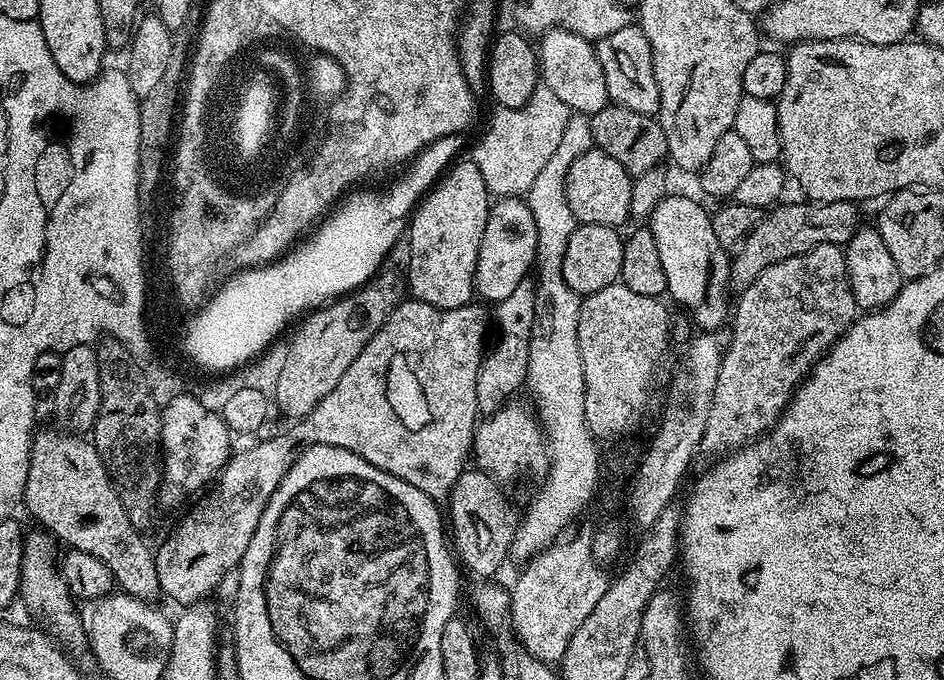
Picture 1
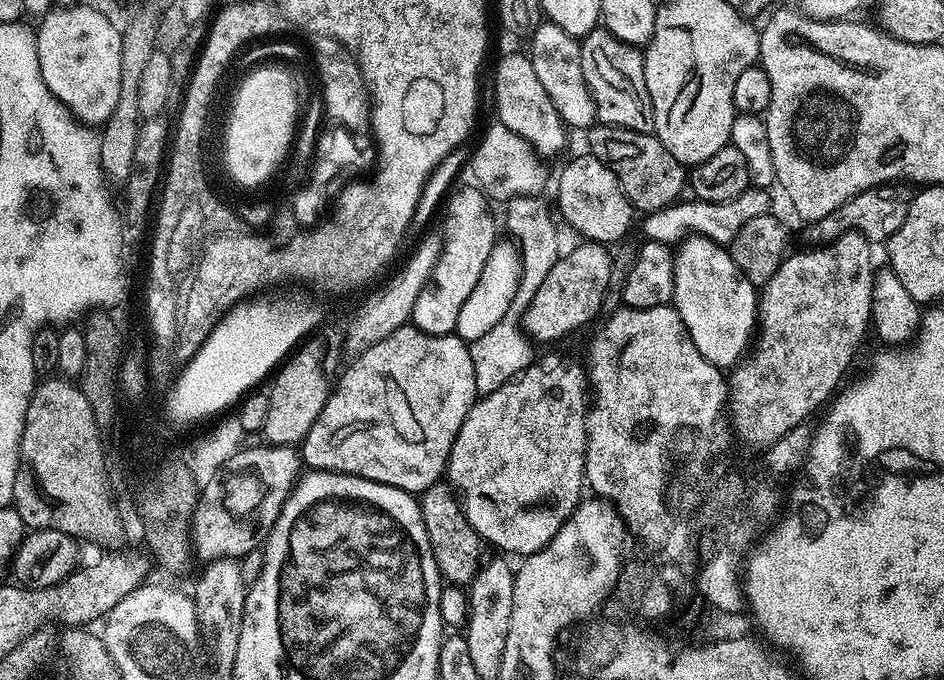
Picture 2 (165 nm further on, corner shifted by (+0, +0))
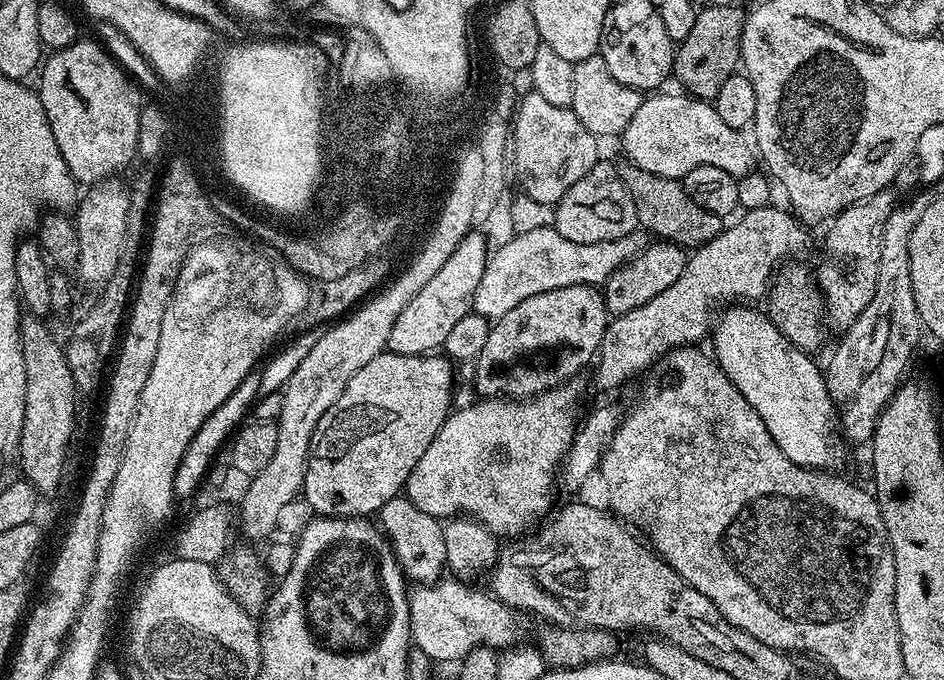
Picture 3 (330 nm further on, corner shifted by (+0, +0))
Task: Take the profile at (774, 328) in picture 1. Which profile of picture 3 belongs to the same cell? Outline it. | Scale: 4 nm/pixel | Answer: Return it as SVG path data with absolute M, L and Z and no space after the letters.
M885 190L870 200L859 200L844 208L827 225L829 228L824 236L824 261L820 264L820 273L815 273L814 280L824 297L824 310L829 325L832 323L839 330L847 330L869 305L877 281L882 232L897 204L898 199L892 190Z

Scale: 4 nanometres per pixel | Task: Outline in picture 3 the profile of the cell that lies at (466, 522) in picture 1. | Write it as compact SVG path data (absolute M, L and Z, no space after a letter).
M401 494L390 498L380 507L378 513L379 527L387 536L391 551L396 554L396 562L404 569L405 577L417 585L435 584L445 575L448 559L446 558L446 541L442 539L443 523L437 517L426 514Z

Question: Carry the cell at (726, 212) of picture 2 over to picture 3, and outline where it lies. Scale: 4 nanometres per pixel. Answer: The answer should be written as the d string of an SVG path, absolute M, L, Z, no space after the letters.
M551 225L519 231L513 236L512 240L491 251L475 290L473 311L489 320L500 319L519 302L548 290L572 285L603 285L618 266L632 260L650 243L649 233L640 228L622 238L592 243L571 242Z

